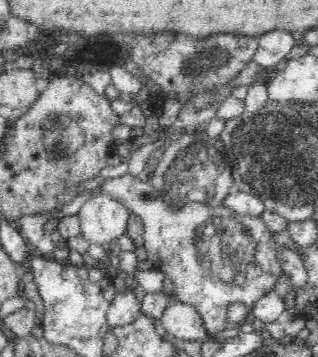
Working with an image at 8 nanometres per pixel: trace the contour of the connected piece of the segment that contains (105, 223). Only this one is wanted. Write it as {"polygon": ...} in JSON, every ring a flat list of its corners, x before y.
{"polygon":[[96,194,88,198,77,213,80,236,91,244,108,246,126,234,129,214,122,203,109,195]]}

